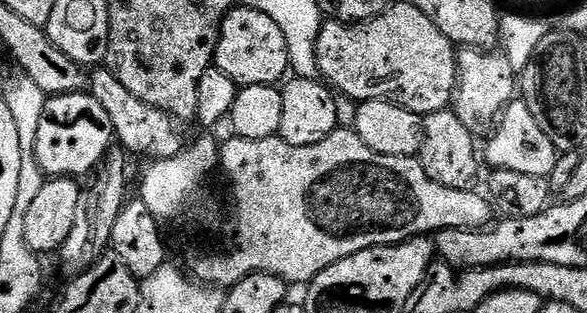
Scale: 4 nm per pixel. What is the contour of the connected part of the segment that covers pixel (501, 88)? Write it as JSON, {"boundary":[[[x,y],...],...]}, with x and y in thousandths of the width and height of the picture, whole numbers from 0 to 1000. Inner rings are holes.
{"boundary":[[[787,153],[780,176],[780,275],[773,288],[770,348],[777,371],[809,435],[830,425],[853,377],[857,351],[877,323],[886,262],[860,173],[828,153]]]}

